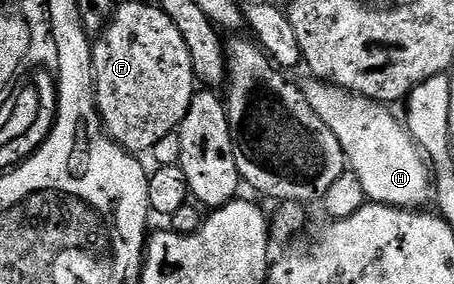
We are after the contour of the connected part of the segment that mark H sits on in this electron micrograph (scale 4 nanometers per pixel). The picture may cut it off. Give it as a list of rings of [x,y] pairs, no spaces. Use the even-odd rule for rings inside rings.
[[[312,75],[304,76],[296,80],[296,85],[315,115],[333,131],[338,139],[344,151],[346,164],[350,172],[353,172],[362,184],[366,200],[378,205],[395,206],[399,209],[422,208],[424,206],[422,204],[431,197],[431,171],[420,149],[398,116],[396,119],[388,110],[390,108],[382,102],[373,101],[369,97],[359,96],[337,86],[328,86],[324,81]]]

